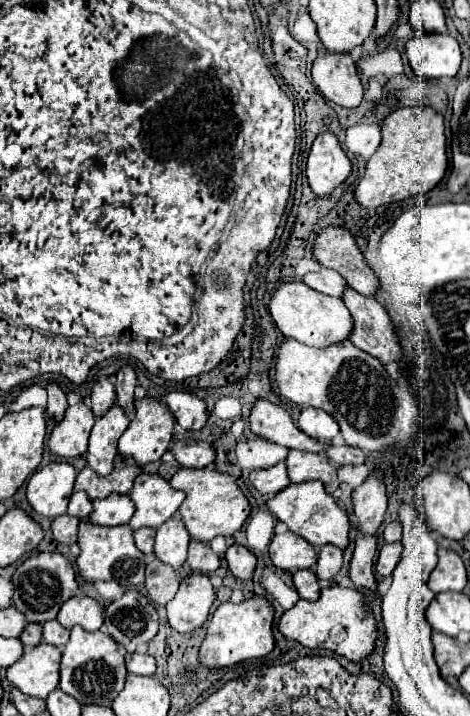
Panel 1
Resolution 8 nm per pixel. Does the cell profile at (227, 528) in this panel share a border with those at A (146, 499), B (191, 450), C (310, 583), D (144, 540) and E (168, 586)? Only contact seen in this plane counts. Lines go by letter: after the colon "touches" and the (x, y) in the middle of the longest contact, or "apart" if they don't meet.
A: touches (179, 490)
B: touches (195, 468)
C: apart
D: apart
E: apart

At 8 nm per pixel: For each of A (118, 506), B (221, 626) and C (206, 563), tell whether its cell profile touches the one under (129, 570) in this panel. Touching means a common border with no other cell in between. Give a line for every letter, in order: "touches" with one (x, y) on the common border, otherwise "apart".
A: touches (106, 525)
B: apart
C: apart

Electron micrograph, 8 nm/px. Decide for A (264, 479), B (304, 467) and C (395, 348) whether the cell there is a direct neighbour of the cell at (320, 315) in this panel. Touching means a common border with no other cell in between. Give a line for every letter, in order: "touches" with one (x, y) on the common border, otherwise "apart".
A: apart
B: apart
C: touches (351, 316)

